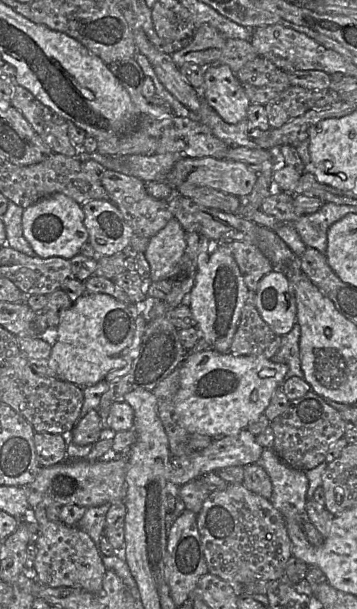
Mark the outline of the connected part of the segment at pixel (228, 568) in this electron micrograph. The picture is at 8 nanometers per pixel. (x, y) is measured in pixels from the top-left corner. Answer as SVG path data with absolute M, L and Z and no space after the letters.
M228 484L226 489L210 493L197 514L196 521L208 573L239 584L258 580L273 581L283 577L287 561L292 556L291 541L284 518L271 500L249 491L243 484Z

